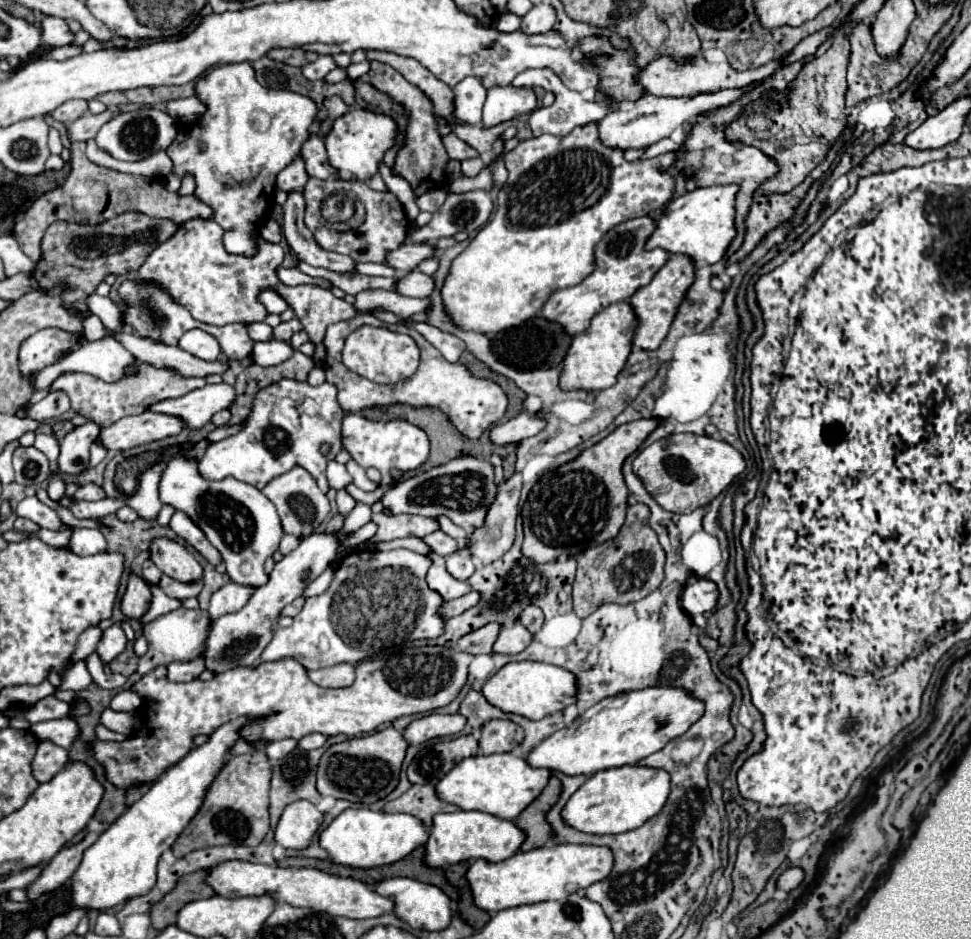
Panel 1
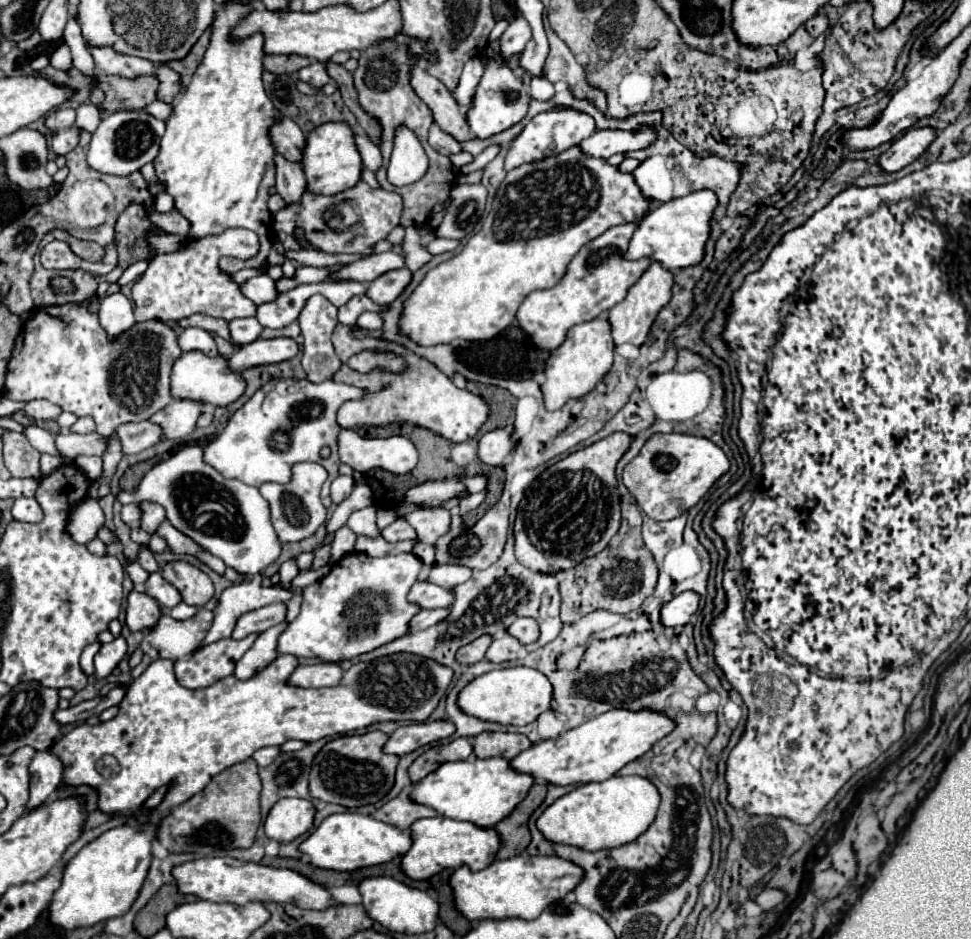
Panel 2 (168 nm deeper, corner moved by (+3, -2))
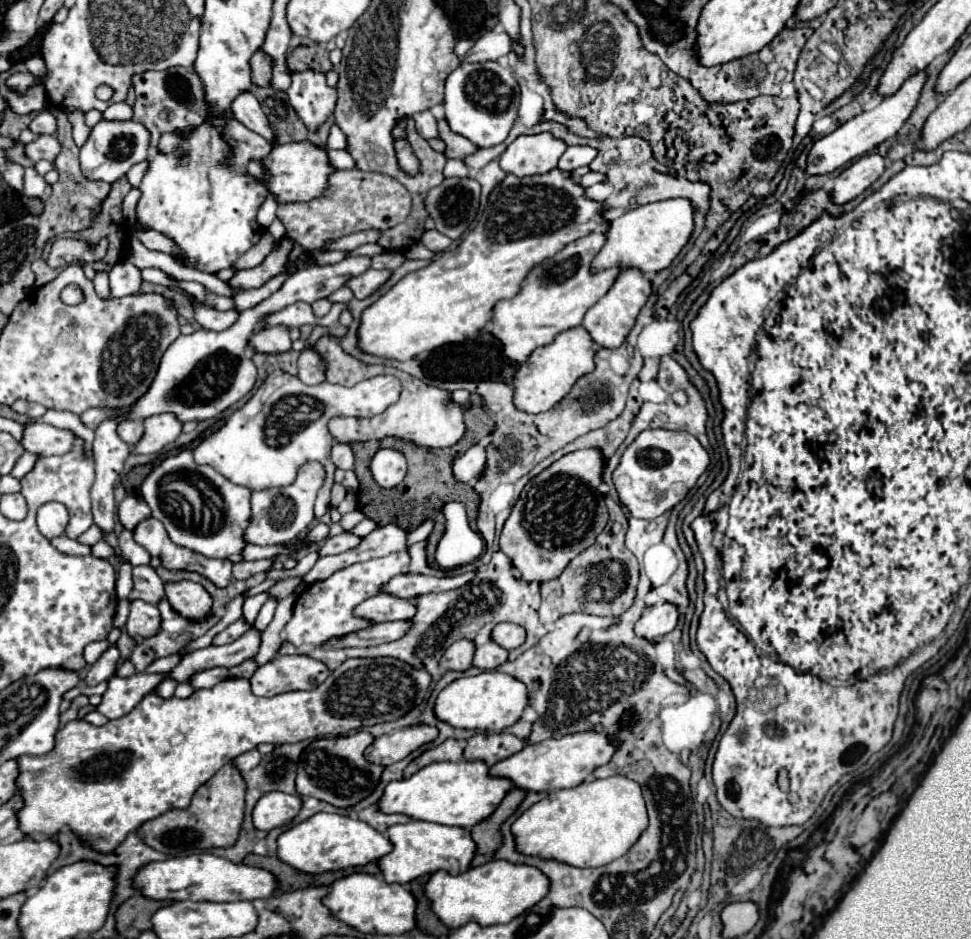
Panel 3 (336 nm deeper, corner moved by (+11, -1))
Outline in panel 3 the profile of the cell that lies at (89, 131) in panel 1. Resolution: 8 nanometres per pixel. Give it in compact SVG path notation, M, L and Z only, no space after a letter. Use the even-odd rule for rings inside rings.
M39 136L37 140L25 146L25 156L33 162L37 160L53 160L61 150L61 144L55 136Z

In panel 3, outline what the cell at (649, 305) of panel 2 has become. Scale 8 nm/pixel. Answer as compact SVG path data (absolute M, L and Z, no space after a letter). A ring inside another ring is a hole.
M637 268L623 270L623 272L619 272L611 290L595 306L591 306L587 310L583 328L589 332L589 336L593 338L595 344L599 344L603 348L619 348L625 342L629 330L635 324L639 310L643 308L643 304L647 302L649 296L651 296L651 282Z

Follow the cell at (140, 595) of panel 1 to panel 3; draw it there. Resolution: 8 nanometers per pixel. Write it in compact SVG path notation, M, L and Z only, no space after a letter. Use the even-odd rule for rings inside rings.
M143 600L131 602L131 612L125 628L133 638L155 636L161 628L159 608L155 604L145 604Z

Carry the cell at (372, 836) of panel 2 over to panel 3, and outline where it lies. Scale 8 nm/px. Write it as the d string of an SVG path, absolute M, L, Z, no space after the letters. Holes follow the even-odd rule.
M319 812L293 828L285 830L277 838L277 856L279 860L287 862L299 872L307 874L321 874L329 870L341 870L341 868L353 868L353 866L365 866L367 862L379 860L385 854L391 852L391 842L385 834L373 830L369 824L361 820L351 820L349 816L341 814L327 814Z

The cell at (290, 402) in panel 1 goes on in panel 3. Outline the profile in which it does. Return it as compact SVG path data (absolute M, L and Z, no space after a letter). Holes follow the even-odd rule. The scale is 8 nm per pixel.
M273 372L245 406L241 406L215 434L207 436L193 450L193 458L197 464L209 464L233 484L249 490L289 486L305 462L321 462L327 474L315 502L315 518L321 518L329 510L335 472L335 464L331 462L333 438L327 430L327 422L335 416L379 416L399 400L399 394L401 382L395 376L375 376L353 388L345 388L329 382L307 386L297 376Z

